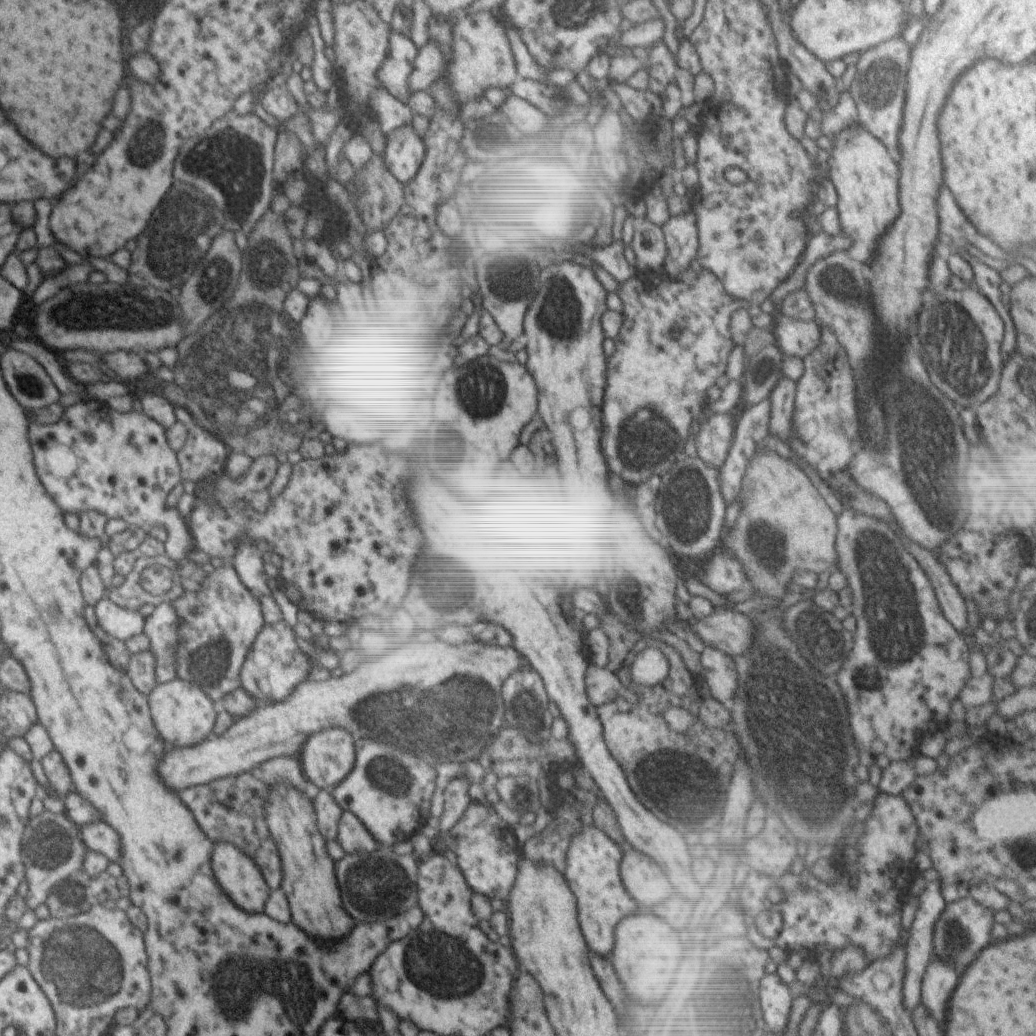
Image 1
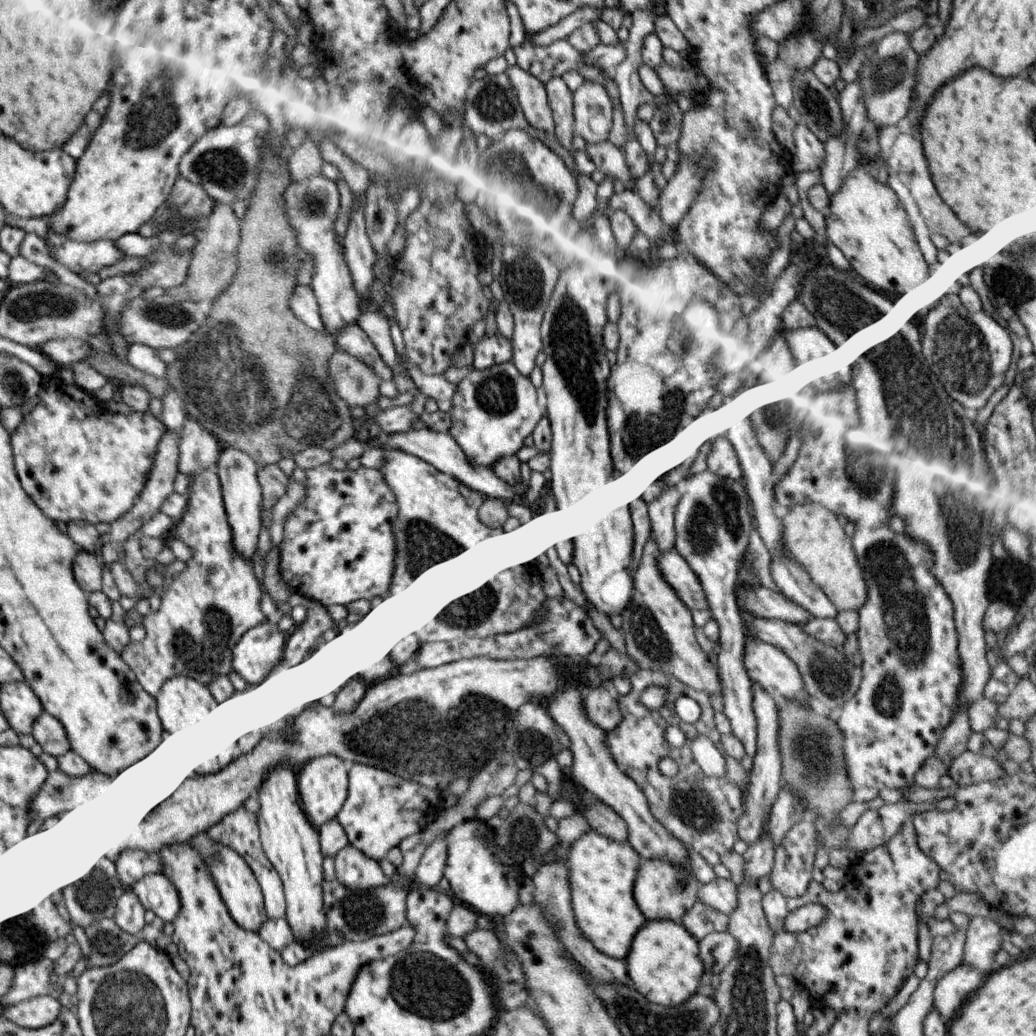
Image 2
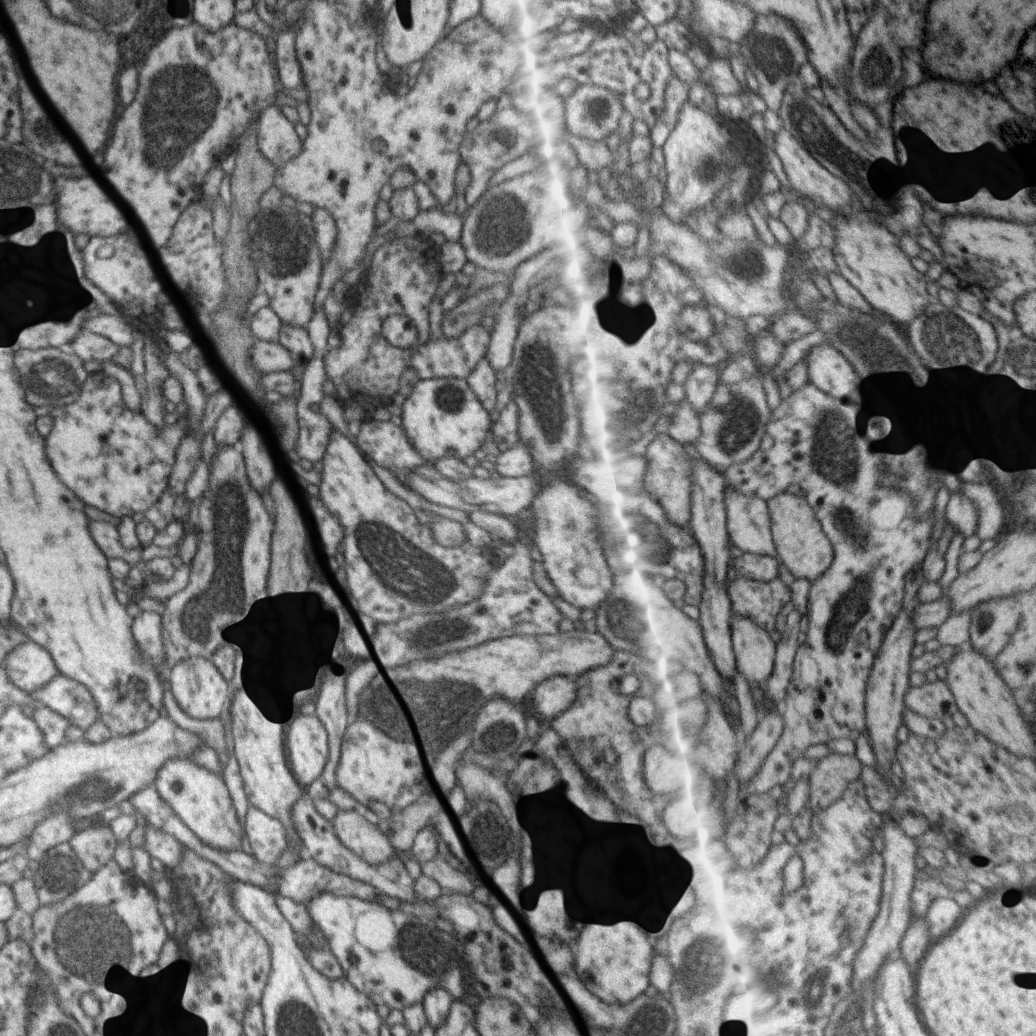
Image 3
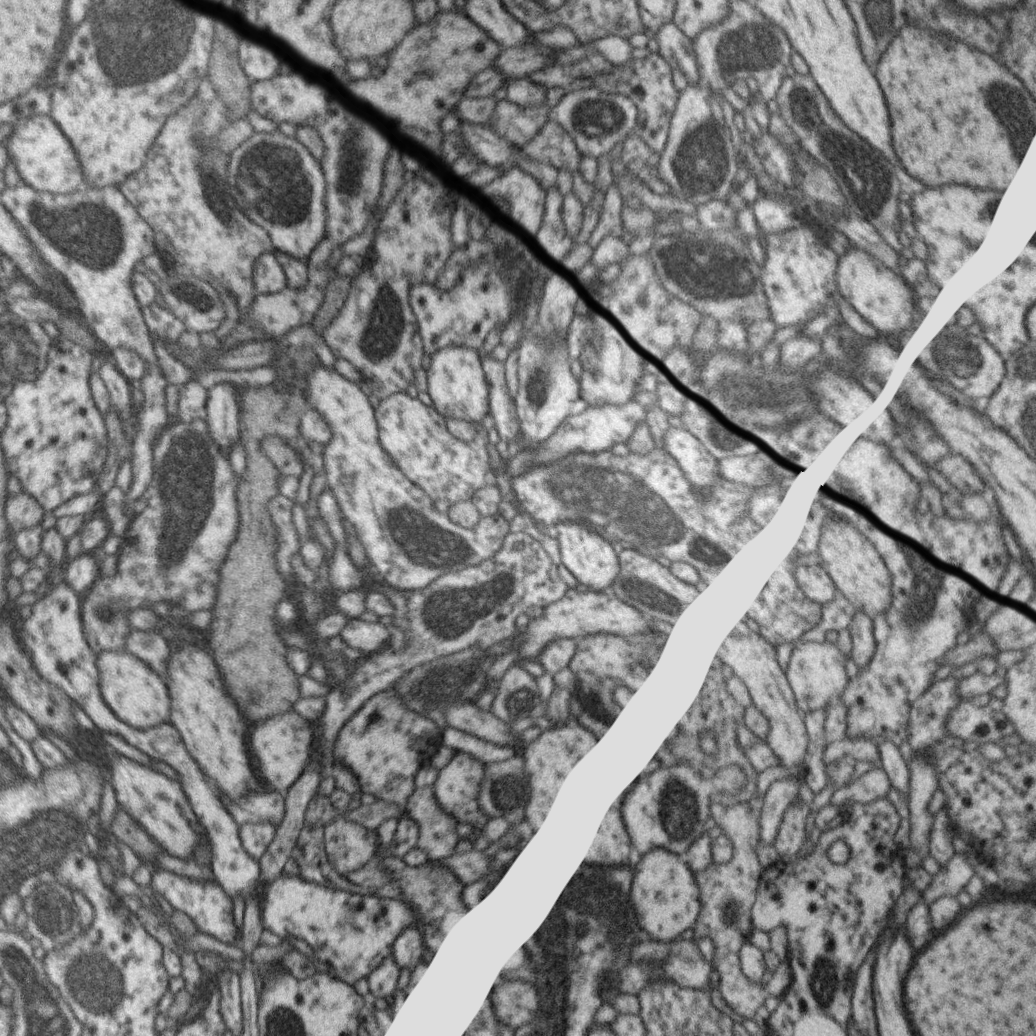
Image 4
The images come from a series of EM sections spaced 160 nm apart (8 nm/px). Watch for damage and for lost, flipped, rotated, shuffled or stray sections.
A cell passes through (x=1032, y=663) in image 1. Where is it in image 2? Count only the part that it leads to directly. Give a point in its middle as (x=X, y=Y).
(x=1025, y=702)

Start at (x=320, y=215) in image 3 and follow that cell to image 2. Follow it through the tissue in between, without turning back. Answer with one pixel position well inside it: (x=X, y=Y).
(x=359, y=254)

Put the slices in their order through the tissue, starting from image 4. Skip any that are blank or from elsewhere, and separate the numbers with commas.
4, 3, 2, 1

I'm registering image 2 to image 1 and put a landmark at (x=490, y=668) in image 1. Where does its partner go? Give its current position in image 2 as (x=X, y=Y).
(x=502, y=690)

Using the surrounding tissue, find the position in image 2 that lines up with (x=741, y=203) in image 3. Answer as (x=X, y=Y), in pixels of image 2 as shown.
(x=741, y=199)

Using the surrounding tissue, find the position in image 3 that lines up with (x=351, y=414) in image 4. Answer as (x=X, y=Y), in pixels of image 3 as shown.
(x=324, y=438)

